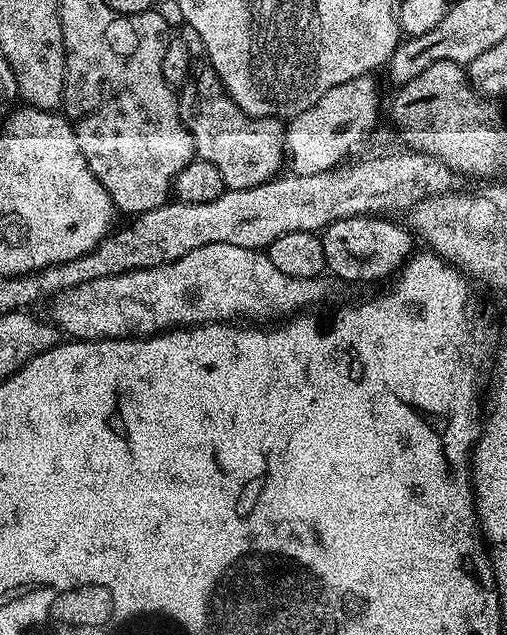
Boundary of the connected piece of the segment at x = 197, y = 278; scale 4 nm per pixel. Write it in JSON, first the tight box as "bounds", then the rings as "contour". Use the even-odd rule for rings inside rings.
{"bounds":[52,244,326,340],"contour":[[[204,244],[204,248],[192,248],[188,256],[180,256],[180,260],[169,262],[163,266],[153,266],[152,268],[142,268],[140,270],[129,270],[116,276],[100,276],[100,280],[88,280],[88,284],[76,284],[76,288],[62,290],[54,295],[52,305],[54,305],[53,325],[57,326],[63,335],[74,340],[97,340],[100,338],[145,338],[153,336],[159,332],[173,330],[187,326],[203,326],[205,322],[230,322],[231,320],[262,320],[258,318],[274,318],[270,320],[282,320],[287,316],[297,315],[299,312],[310,308],[313,302],[318,302],[326,294],[325,277],[321,278],[293,278],[284,276],[284,272],[276,269],[276,264],[272,264],[269,253],[253,250],[252,248],[240,248],[236,244]]]}

